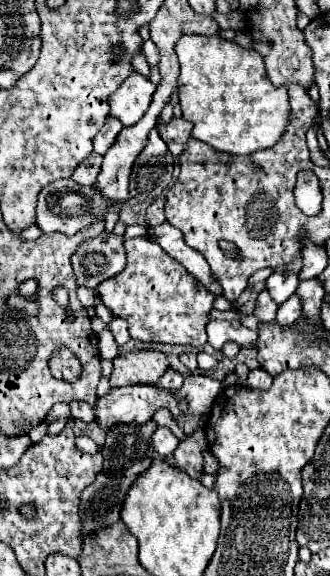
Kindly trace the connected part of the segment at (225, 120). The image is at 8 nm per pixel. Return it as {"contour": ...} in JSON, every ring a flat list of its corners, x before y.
{"contour":[[189,34,177,42,175,52,181,64,179,104,183,108,183,118,193,122,193,138,227,154,253,154,275,146,283,138,289,122,287,86,277,88,269,82,261,56,255,50,245,50,235,40,223,40,219,36,207,38]]}

